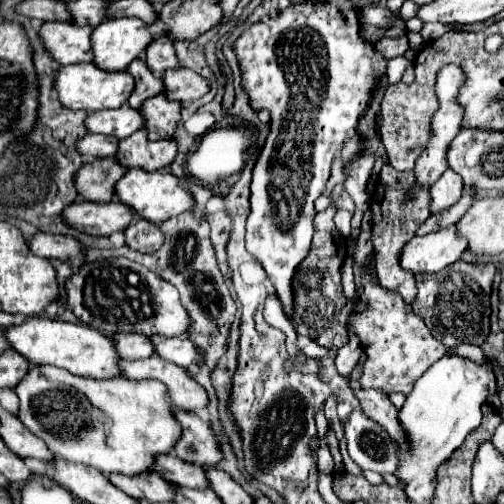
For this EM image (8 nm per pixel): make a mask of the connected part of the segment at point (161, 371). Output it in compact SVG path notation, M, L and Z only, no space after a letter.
M149 356L145 360L129 362L129 360L119 360L121 376L131 378L131 380L143 380L143 378L153 378L159 380L167 386L167 398L173 408L177 410L203 410L207 406L207 394L193 378L187 376L185 368L179 368L173 362L161 360L157 356Z

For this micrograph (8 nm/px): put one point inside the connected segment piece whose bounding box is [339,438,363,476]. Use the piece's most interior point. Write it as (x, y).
(350, 466)

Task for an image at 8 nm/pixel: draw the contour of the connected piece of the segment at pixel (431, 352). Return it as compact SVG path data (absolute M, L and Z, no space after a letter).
M365 266L361 272L361 282L367 308L359 314L353 314L347 326L349 330L353 328L353 332L359 334L361 346L367 354L359 384L363 388L385 390L387 394L409 394L413 390L415 380L421 378L431 364L445 356L445 346L441 346L441 342L437 342L429 334L423 318L413 314L411 306L405 306L405 302L401 302L401 298L397 298L395 294L389 294L389 290L381 290L381 286L373 280L371 272L365 270Z

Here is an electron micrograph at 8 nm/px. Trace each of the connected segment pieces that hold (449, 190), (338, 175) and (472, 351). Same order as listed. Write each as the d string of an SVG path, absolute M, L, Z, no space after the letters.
M445 170L445 174L431 186L431 214L441 214L449 210L453 204L459 202L463 192L463 182L459 174L453 174L453 170Z
M336 156L332 162L330 178L326 184L325 192L330 192L335 185L342 183L345 180L342 171L342 160L341 156Z
M461 344L461 346L457 346L457 348L455 348L455 354L463 356L463 358L475 362L475 364L483 364L483 360L485 360L483 350L481 350L479 346L471 346L471 344Z

